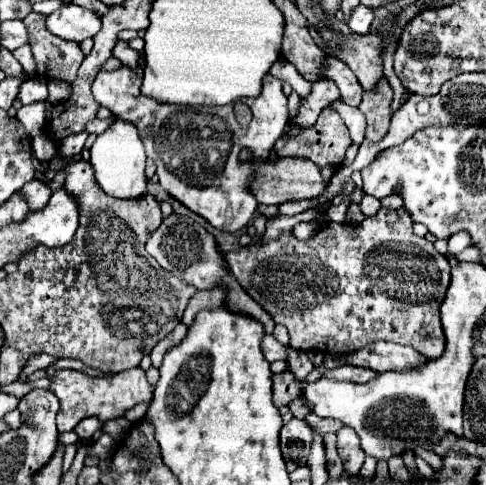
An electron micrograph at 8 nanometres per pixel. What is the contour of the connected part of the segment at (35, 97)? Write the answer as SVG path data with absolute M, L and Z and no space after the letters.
M28 77L20 85L18 99L24 105L32 105L32 103L38 103L38 101L46 101L48 99L48 83L44 79L38 79L38 77Z

